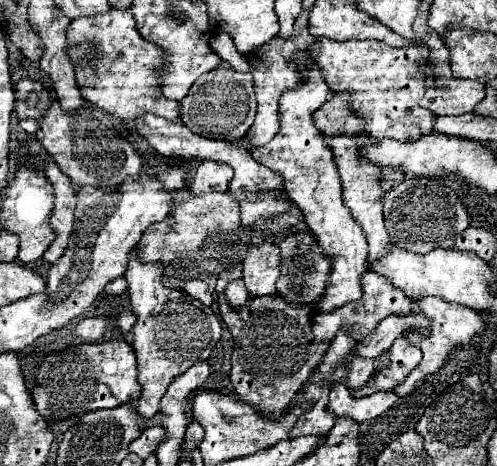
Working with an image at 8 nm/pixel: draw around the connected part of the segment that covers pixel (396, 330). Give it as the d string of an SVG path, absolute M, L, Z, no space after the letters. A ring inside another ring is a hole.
M409 313L409 315L389 315L385 317L375 329L373 333L369 333L359 345L357 345L357 353L363 357L377 357L383 351L387 351L391 347L391 343L405 335L409 329L431 329L431 321L421 313Z

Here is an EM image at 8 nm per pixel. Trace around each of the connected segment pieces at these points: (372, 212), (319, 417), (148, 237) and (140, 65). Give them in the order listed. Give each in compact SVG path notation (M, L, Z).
M333 139L331 141L331 151L335 153L335 159L337 159L337 169L339 169L339 175L341 175L341 183L343 183L343 201L345 205L351 209L353 217L357 219L357 223L361 223L363 231L367 233L369 237L369 263L371 261L377 261L381 257L387 255L389 247L391 247L391 239L389 239L389 233L383 225L383 205L381 205L381 193L401 181L405 181L405 175L403 173L397 173L397 171L379 171L373 163L369 161L363 161L357 153L359 145L351 139Z
M309 385L309 397L313 397L313 409L309 409L309 413L305 413L305 417L301 417L301 421L297 421L297 425L293 427L293 433L289 433L291 437L301 437L301 435L313 435L313 433L329 433L331 427L335 425L335 419L331 413L325 413L325 405L327 405L327 395L325 389L321 389L321 385Z
M231 189L223 191L223 193L209 193L209 195L201 195L201 197L189 197L187 201L173 201L171 207L169 207L169 213L167 217L161 221L161 223L153 223L149 225L139 243L135 245L135 253L137 257L143 261L143 263L157 263L161 261L163 265L185 265L185 263L191 263L195 265L201 273L205 275L219 275L221 271L225 269L231 269L235 265L241 265L249 253L249 245L251 245L251 233L257 231L257 233L263 233L263 235L269 235L269 233L279 233L281 229L289 229L293 225L299 225L299 227L305 227L305 215L303 211L287 197L289 201L289 211L285 213L279 213L275 217L261 217L253 223L253 227L245 227L241 223L241 203L235 199L235 193Z
M111 9L105 15L71 21L67 41L71 45L91 41L101 49L101 61L97 67L87 61L75 65L77 85L81 85L81 93L85 93L85 99L89 99L95 107L119 117L121 121L139 121L145 117L145 113L153 113L167 121L179 121L181 103L167 99L159 83L161 73L167 67L165 51L141 37L129 9Z

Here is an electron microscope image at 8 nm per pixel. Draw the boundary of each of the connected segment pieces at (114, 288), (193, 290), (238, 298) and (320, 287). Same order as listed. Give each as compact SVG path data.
M123 277L113 279L113 281L105 287L105 293L107 293L107 295L121 295L121 293L125 293L125 291L127 291L127 281L125 281Z
M187 279L187 281L185 281L185 291L187 291L191 297L199 299L201 303L205 303L205 305L211 305L211 301L213 301L213 295L211 295L211 291L209 291L209 285L207 285L207 281L203 281L203 279Z
M233 279L233 281L225 287L225 299L227 299L229 307L241 309L241 307L245 307L245 305L253 299L253 295L247 291L243 279Z
M301 229L289 237L281 235L275 239L275 245L281 249L281 275L277 279L277 295L289 303L305 303L313 305L319 297L325 295L325 283L329 279L329 271L333 261L323 255L321 245L317 243L315 235L309 229Z

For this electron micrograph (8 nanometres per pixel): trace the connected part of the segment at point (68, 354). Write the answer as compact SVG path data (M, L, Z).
M123 339L103 343L81 343L49 355L37 371L37 385L31 391L35 409L49 419L65 419L97 409L111 409L135 403L141 395L133 347Z

